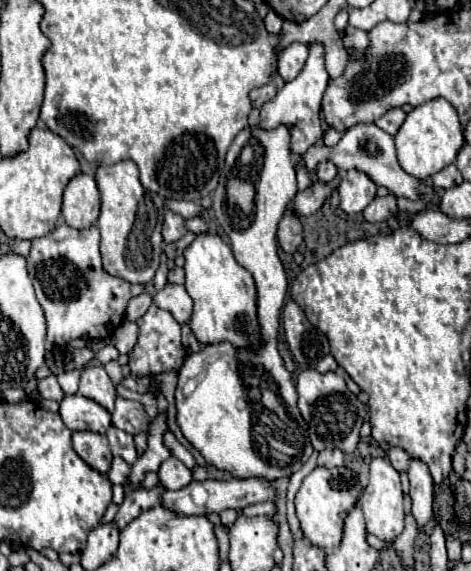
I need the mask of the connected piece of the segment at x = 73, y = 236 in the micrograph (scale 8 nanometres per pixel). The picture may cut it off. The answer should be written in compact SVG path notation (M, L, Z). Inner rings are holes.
M59 222L47 236L31 242L27 268L47 318L47 340L53 344L67 344L75 338L107 340L125 318L127 302L145 290L103 270L97 226L75 230Z

